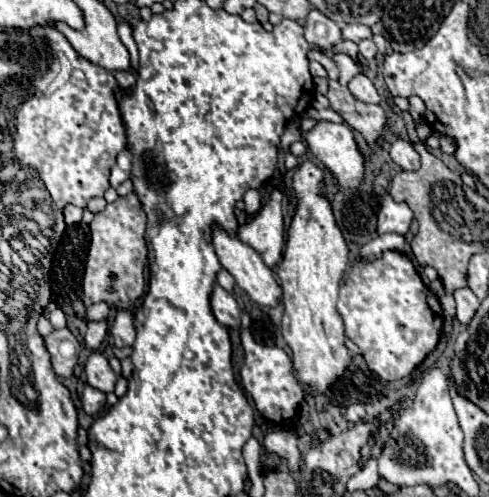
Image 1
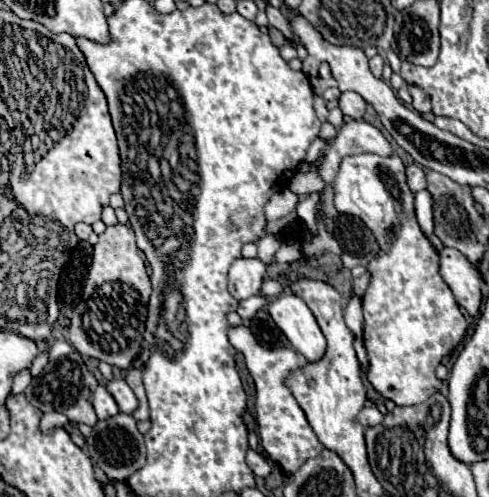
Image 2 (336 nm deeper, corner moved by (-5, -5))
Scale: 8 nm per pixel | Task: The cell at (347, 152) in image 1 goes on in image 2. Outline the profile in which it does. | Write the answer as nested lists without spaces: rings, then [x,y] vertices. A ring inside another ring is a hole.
[[[367,152],[345,156],[333,180],[333,196],[335,206],[339,206],[341,214],[359,216],[365,222],[381,251],[379,258],[371,260],[367,266],[373,280],[363,294],[363,340],[369,354],[367,380],[381,396],[393,400],[397,406],[413,406],[425,402],[433,392],[441,388],[441,382],[435,378],[435,368],[441,364],[441,358],[463,340],[467,322],[449,286],[439,276],[439,254],[415,222],[413,194],[407,190],[405,184],[405,166],[399,156],[383,158]]]

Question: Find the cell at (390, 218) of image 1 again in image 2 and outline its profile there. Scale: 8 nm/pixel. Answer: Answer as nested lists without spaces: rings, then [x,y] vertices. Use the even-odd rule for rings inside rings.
[[[411,164],[411,166],[407,166],[405,174],[407,174],[407,186],[413,194],[417,194],[419,190],[425,190],[427,180],[425,180],[425,170],[421,166]]]

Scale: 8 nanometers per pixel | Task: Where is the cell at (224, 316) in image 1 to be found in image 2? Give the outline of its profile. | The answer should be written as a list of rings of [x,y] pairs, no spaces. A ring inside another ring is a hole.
[[[243,324],[229,328],[229,342],[239,352],[243,352],[247,370],[255,380],[255,388],[257,388],[255,410],[257,410],[261,446],[277,464],[281,464],[285,474],[291,476],[295,470],[299,470],[299,466],[303,466],[305,460],[317,458],[323,450],[323,444],[319,442],[319,438],[311,430],[301,406],[295,402],[293,394],[283,384],[283,378],[287,376],[287,372],[305,366],[307,360],[291,348],[278,347],[271,349],[263,347],[257,337],[253,336],[252,331]]]

